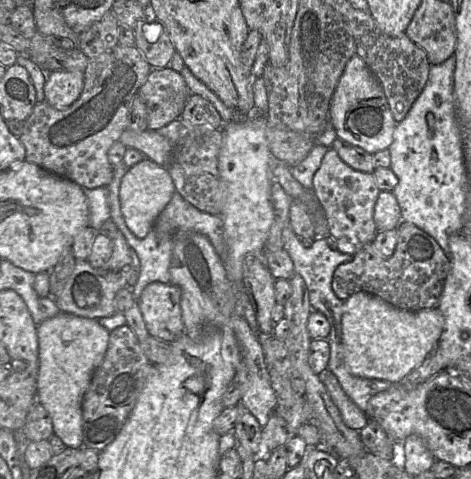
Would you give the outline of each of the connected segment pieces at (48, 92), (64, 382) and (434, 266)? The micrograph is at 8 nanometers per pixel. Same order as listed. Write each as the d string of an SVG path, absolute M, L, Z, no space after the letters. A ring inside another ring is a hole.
M79 71L46 72L45 101L57 110L72 105L82 93L84 73Z
M60 312L37 325L39 343L39 371L37 377L37 401L46 409L52 419L53 432L68 448L83 446L82 401L95 370L106 354L110 332L98 320Z
M401 221L397 228L398 239L390 257L383 256L372 243L366 244L353 255L350 262L338 265L332 278L332 289L341 300L364 291L404 310L418 310L438 305L450 261L437 241L417 226Z

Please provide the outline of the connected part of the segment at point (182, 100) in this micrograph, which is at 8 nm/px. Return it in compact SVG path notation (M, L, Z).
M165 67L151 71L137 95L147 107L148 129L156 131L181 119L191 92L180 72Z

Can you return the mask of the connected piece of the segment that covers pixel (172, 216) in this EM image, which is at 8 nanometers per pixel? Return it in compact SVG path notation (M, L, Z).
M175 191L171 200L166 205L164 210L157 218L154 227L148 233L148 235L140 239L136 237L127 227L126 224L122 224L122 228L119 229L127 243L133 248L140 260L140 276L137 283L132 287L132 292L135 300L138 300L143 289L150 283L158 281L162 283L170 283L170 263L172 258L172 251L176 242L177 231L195 231L205 235L216 253L221 259L225 258L225 241L223 233L223 222L219 215L212 215L203 211L200 211L191 203L186 201L178 191Z

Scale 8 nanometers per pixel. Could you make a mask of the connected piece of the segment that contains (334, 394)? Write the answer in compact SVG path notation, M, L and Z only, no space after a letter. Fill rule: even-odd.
M328 369L319 374L333 403L339 409L344 423L351 429L360 431L368 422L366 412L361 410L343 391L337 377Z

